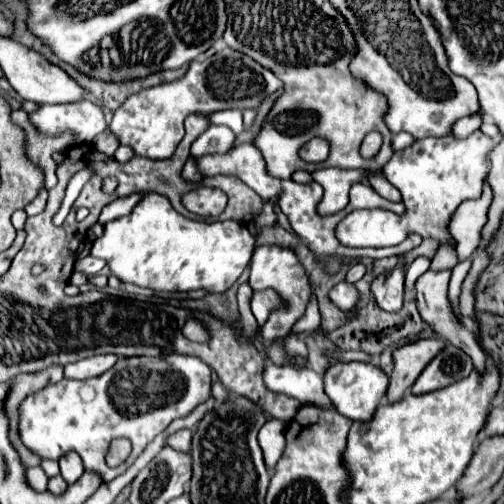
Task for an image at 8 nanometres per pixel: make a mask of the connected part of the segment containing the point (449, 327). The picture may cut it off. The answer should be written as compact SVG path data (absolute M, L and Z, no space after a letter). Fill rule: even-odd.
M428 269L424 275L420 275L418 281L416 281L416 285L414 285L414 287L416 287L418 311L420 311L422 319L434 329L436 335L440 335L442 339L448 339L452 345L456 345L458 349L462 349L464 353L468 353L468 355L472 357L472 361L474 361L474 369L486 373L486 353L484 353L484 349L478 345L476 335L474 335L472 331L468 331L462 323L458 323L456 317L454 317L452 311L450 311L448 297L446 297L448 281L450 281L450 269L444 269L444 271L432 271L432 269Z

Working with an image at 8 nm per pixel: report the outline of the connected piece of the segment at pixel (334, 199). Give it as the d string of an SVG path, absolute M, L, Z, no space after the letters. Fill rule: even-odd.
M320 169L314 171L312 177L324 187L324 197L318 203L318 213L320 215L330 215L338 213L342 207L348 203L348 191L350 185L356 181L366 181L368 171L342 171L342 169Z

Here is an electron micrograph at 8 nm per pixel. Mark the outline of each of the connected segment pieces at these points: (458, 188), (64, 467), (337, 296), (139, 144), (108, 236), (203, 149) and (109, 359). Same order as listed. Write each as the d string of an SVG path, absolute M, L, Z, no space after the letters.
M474 131L466 139L428 137L414 141L402 151L396 151L392 159L382 167L382 175L402 193L402 201L406 205L406 213L402 217L392 217L394 225L422 233L422 245L404 255L406 263L418 255L432 259L442 243L454 243L452 235L448 233L450 217L462 201L478 199L482 195L482 183L488 173L488 153L492 147L492 139L482 131Z
M76 453L64 455L58 463L60 463L60 471L62 471L62 477L66 479L66 483L76 483L84 473L84 467L80 465L80 457L76 457Z
M338 283L336 287L332 287L328 291L328 299L344 313L348 313L350 309L354 309L356 301L358 301L358 291L354 289L352 283Z
M226 47L202 63L192 61L182 79L150 87L128 97L124 105L114 111L108 131L118 137L120 145L128 145L134 155L168 159L184 137L184 119L188 115L208 115L220 109L258 107L266 95L278 89L280 79L270 69L260 67L248 55Z
M148 193L136 203L130 215L114 219L104 225L104 235L92 243L92 257L104 259L110 271L118 279L126 283L134 283L138 287L148 287L154 291L168 291L168 293L196 291L196 289L204 289L208 293L224 293L236 283L236 279L248 267L254 243L256 239L252 237L252 233L244 223L236 223L236 221L205 223L186 219L184 215L172 209L170 201L164 195Z
M212 125L208 127L194 143L192 143L192 155L214 155L214 153L226 153L234 145L234 133L228 127Z
M100 355L100 357L88 357L76 363L68 363L64 367L64 375L72 377L72 379L90 379L96 375L102 375L104 371L108 371L110 367L114 367L114 363L118 361L116 355Z

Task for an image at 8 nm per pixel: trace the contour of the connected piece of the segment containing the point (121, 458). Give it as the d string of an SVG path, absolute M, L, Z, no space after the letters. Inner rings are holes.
M116 439L112 441L112 467L122 465L130 455L130 441L124 439Z

